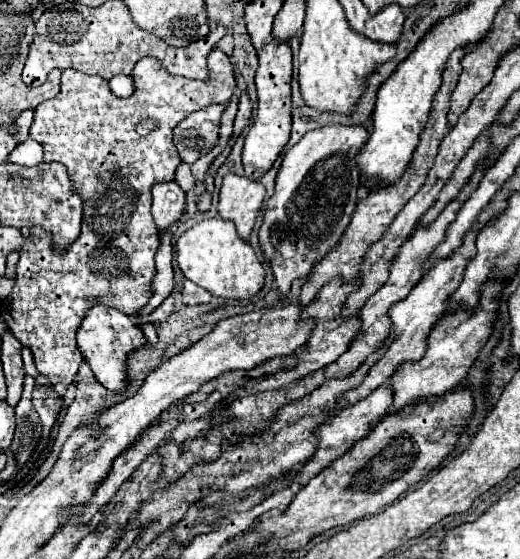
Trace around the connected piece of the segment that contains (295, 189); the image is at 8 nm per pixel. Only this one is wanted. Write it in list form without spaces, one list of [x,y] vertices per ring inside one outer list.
[[[326,125],[322,129],[306,133],[292,149],[286,151],[282,167],[276,177],[276,189],[272,199],[266,205],[262,227],[260,227],[260,247],[266,261],[272,267],[276,289],[280,299],[284,299],[290,291],[294,279],[306,277],[310,273],[310,265],[324,257],[342,237],[356,205],[356,191],[362,183],[362,175],[356,167],[356,153],[368,139],[368,131],[364,127],[350,127],[350,125]]]

